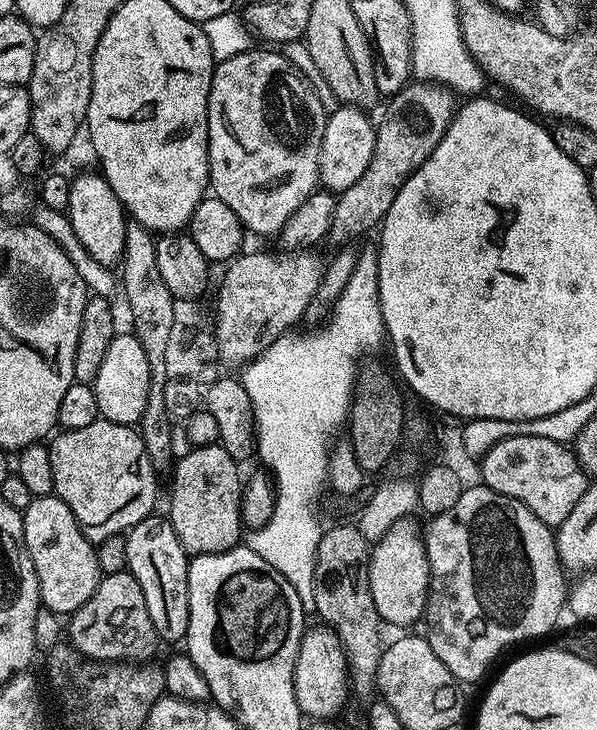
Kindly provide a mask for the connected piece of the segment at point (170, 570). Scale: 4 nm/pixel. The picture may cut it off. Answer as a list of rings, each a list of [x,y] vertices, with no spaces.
[[[159,514],[146,517],[126,533],[126,560],[127,571],[136,574],[140,568],[140,552],[144,555],[146,563],[152,567],[156,575],[156,588],[160,591],[160,609],[157,607],[152,614],[152,620],[156,623],[156,635],[161,641],[183,641],[188,635],[188,623],[190,622],[190,590],[188,587],[188,562],[189,553],[180,539],[177,525],[163,520]]]

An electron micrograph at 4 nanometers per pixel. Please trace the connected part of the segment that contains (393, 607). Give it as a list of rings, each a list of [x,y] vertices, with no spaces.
[[[415,519],[400,520],[371,549],[368,561],[368,577],[370,592],[374,598],[374,606],[378,610],[381,621],[388,624],[412,624],[423,617],[424,605],[428,602],[428,555],[424,549],[424,537],[421,525],[415,524]]]

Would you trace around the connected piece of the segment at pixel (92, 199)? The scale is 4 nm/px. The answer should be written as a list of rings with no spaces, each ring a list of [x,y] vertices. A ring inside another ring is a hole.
[[[84,172],[81,176],[71,177],[70,202],[66,215],[72,223],[74,234],[78,234],[78,242],[86,246],[86,254],[90,254],[90,258],[94,258],[99,264],[116,266],[124,259],[129,217],[114,190],[110,190],[110,182],[106,182],[103,174],[93,172]]]

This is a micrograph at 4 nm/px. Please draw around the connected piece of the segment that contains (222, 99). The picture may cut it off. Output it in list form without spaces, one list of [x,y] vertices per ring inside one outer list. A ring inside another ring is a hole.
[[[249,50],[242,54],[234,54],[234,58],[221,60],[213,67],[212,81],[210,82],[210,102],[208,103],[208,175],[211,191],[219,200],[226,202],[226,206],[230,206],[230,210],[234,210],[234,214],[238,214],[241,224],[249,233],[257,232],[260,236],[272,236],[275,232],[276,235],[283,233],[286,222],[298,210],[298,206],[302,206],[302,202],[306,202],[306,198],[310,198],[310,194],[317,191],[320,184],[320,155],[322,154],[328,112],[326,107],[324,108],[323,102],[320,101],[323,100],[321,93],[317,92],[312,81],[306,79],[289,62],[287,55],[280,53],[279,56],[276,53],[279,51],[276,50],[268,50],[272,52],[256,51]]]

